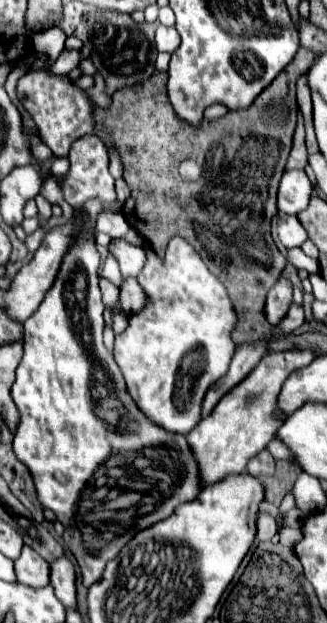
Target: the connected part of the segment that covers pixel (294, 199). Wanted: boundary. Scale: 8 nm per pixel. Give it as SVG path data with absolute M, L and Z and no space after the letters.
M287 169L281 177L279 183L279 193L277 193L277 207L283 213L297 215L303 211L309 203L311 197L311 181L301 169Z

